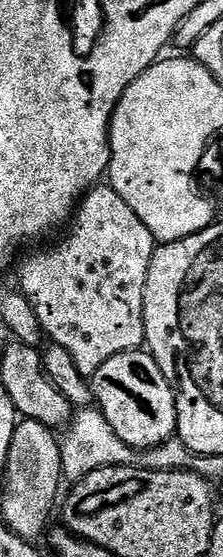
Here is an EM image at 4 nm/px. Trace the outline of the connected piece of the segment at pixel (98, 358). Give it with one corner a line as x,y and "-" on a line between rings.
96,185
84,194
83,198
79,200
79,206
75,208
74,216
70,220
66,231
67,236
60,243
53,244
48,251
33,252
20,265
17,287
18,290
23,292
23,296
27,298
29,305
37,313
37,321
41,321
44,336
54,346
68,351
69,357
73,357
73,365
80,375
90,377
97,373
97,369
101,369
101,365
105,365
105,361
109,361
109,357
117,357
117,353
125,353
126,351
138,351
144,346
145,317
143,316
143,306
145,305
145,281
149,277
149,265
151,264
151,258
155,255
157,241
151,236
149,229
145,229
141,217
137,217
137,213
133,213
133,209
129,209
129,205
125,205
125,201
110,185

